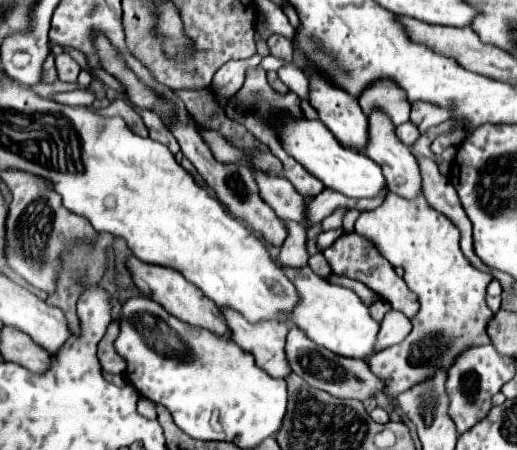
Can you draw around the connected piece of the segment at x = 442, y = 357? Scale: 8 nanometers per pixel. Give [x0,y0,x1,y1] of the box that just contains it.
[355,192,493,402]

